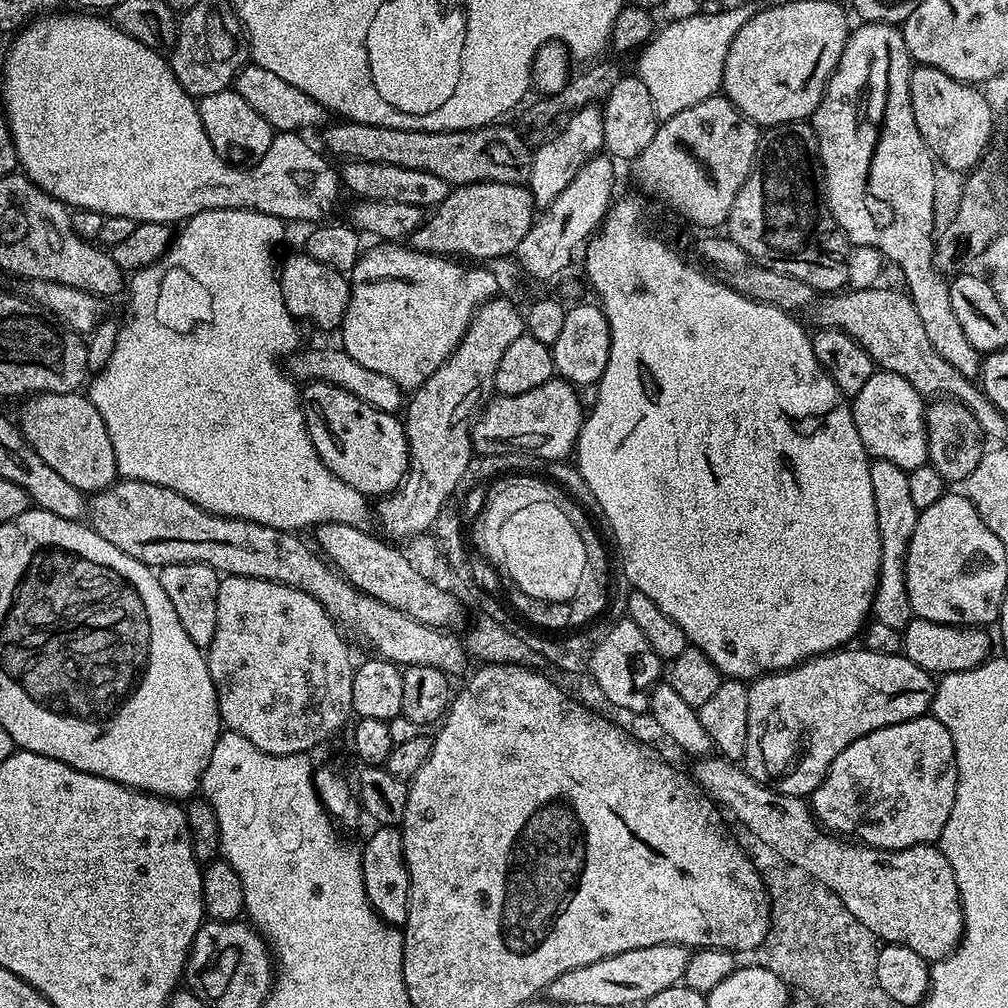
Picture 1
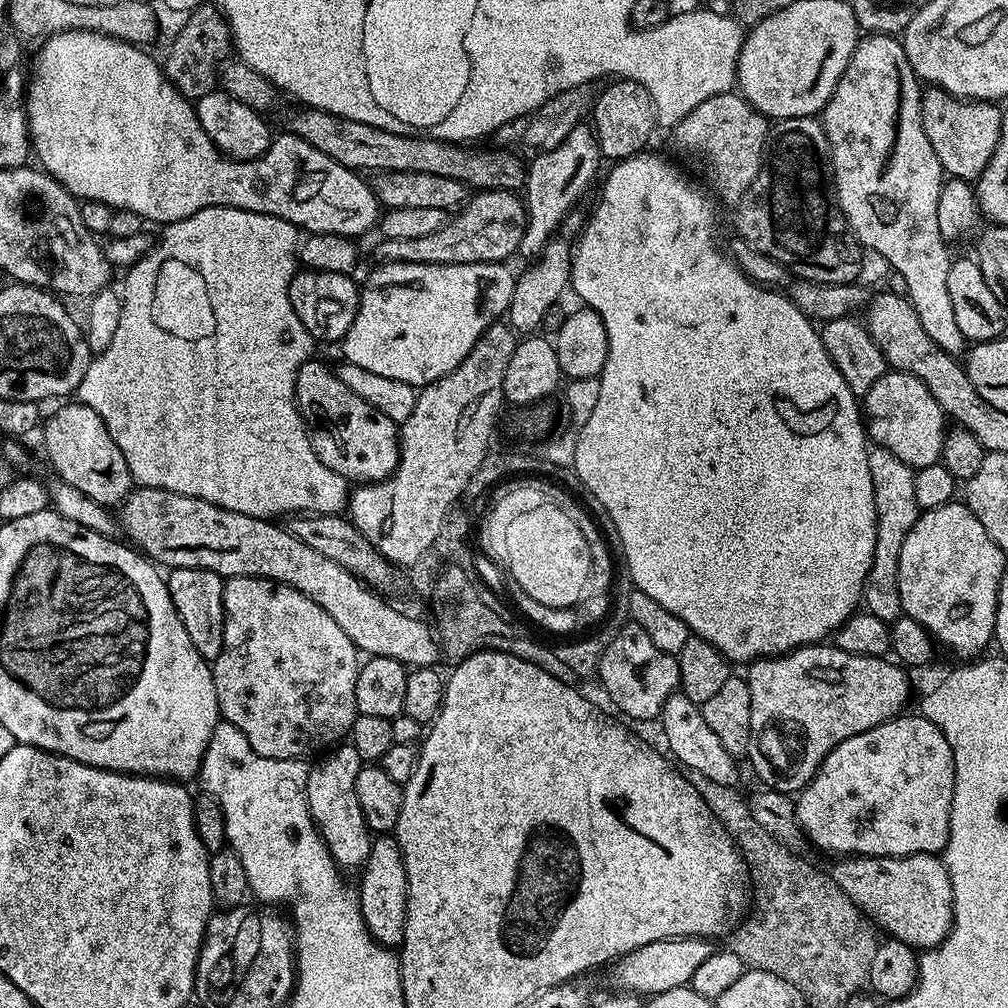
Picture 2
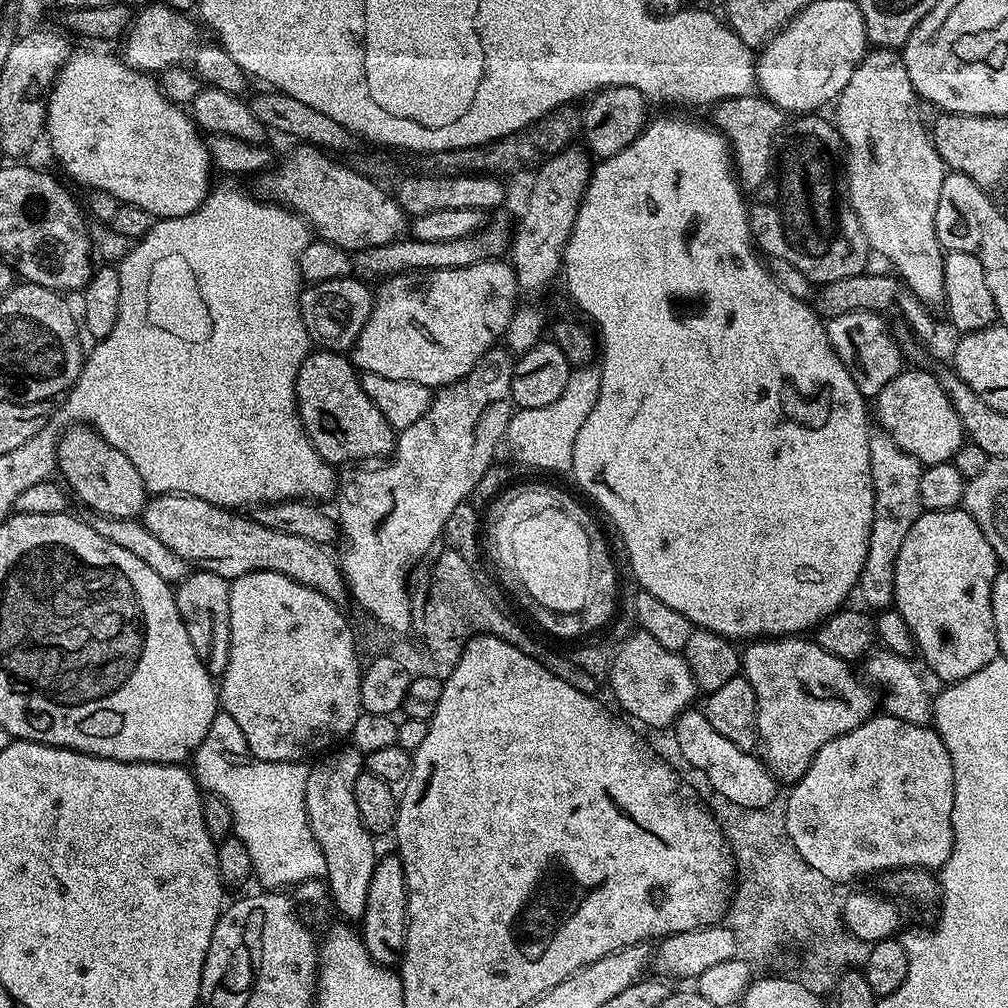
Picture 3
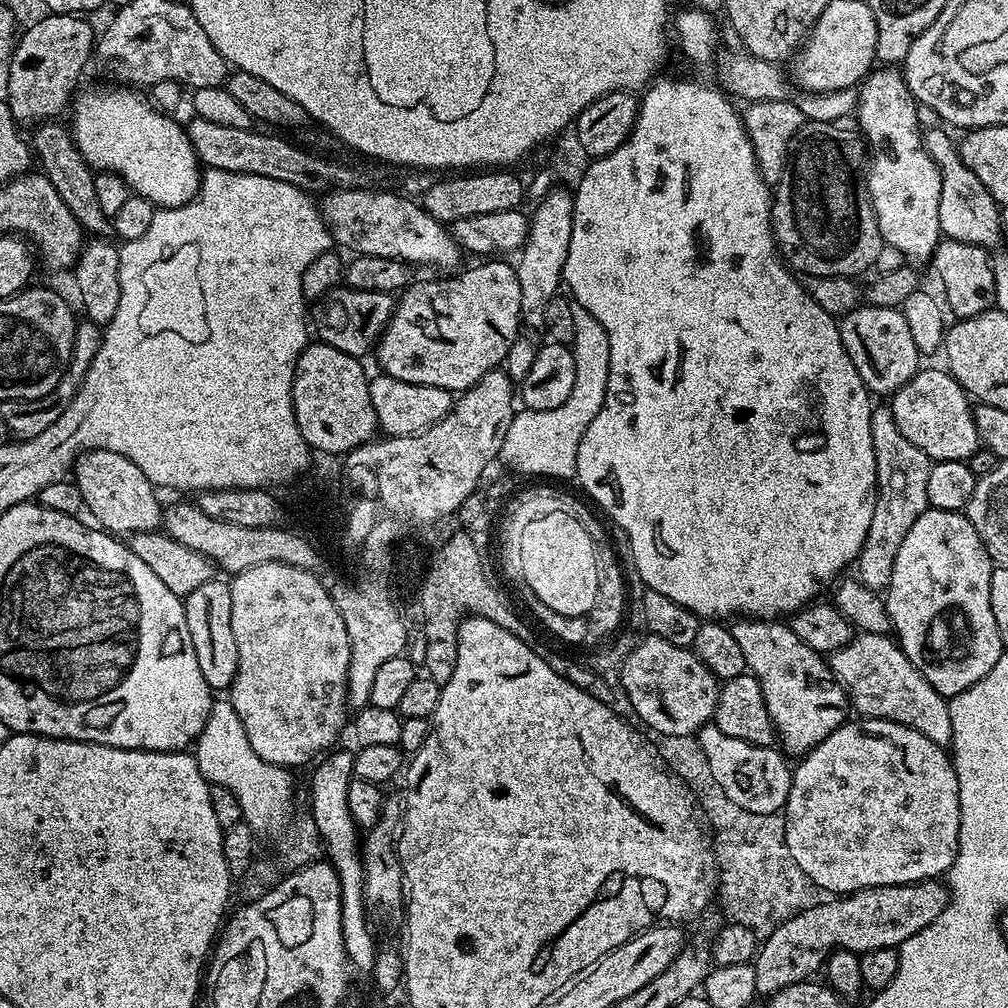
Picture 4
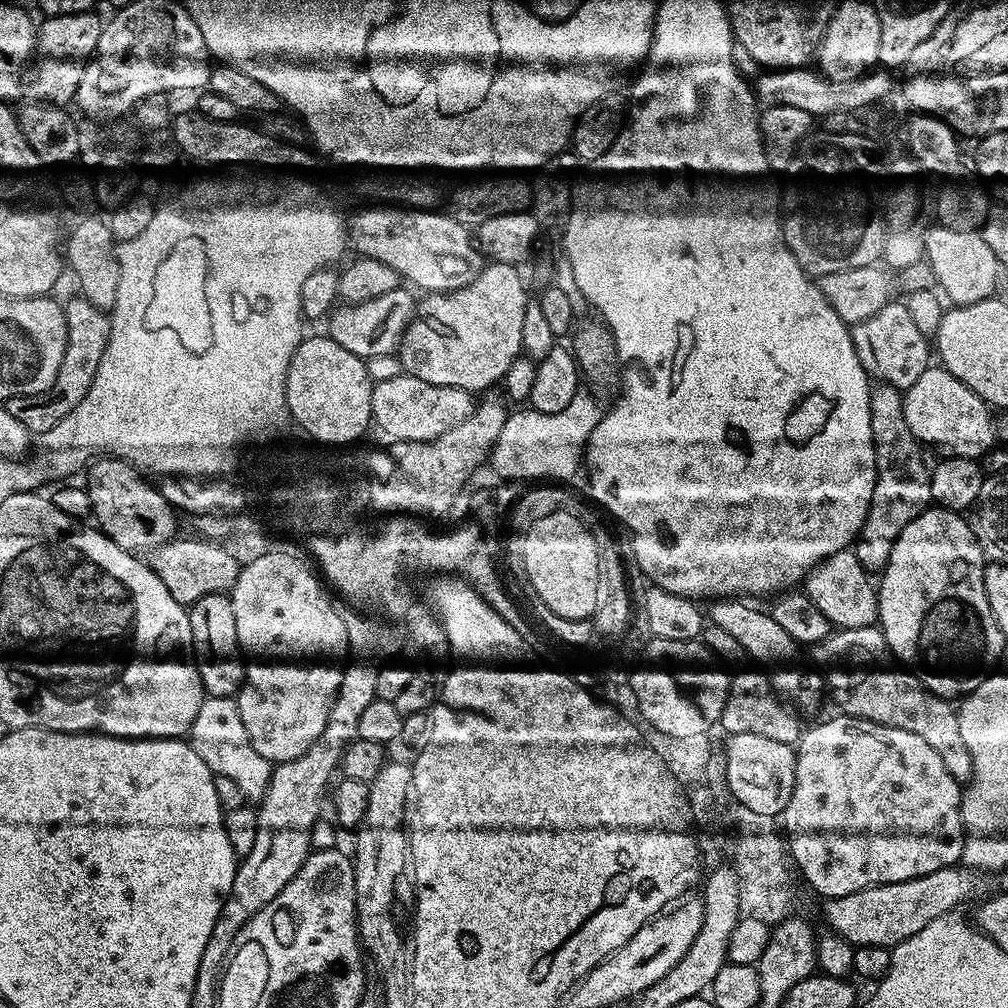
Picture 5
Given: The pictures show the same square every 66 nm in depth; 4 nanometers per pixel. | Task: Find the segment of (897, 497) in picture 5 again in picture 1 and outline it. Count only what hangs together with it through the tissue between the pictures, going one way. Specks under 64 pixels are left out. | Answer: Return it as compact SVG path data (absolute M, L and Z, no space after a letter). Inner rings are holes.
M872 460L868 465L868 469L870 470L870 486L874 486L874 510L878 514L878 534L880 535L880 573L876 583L876 593L872 599L871 619L882 626L890 626L891 628L902 630L914 619L910 598L906 590L906 570L904 567L906 566L908 543L914 534L918 509L916 509L913 500L910 498L910 478L908 473L898 466L894 466L894 462L886 462L885 460Z

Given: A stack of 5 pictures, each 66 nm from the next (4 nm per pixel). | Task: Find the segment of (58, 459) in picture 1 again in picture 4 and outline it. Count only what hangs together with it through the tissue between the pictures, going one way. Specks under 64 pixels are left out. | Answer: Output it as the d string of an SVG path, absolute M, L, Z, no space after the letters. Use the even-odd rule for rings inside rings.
M91 448L88 452L81 452L76 458L74 465L74 483L78 486L78 490L84 499L84 508L93 516L95 523L99 525L103 531L109 534L131 534L133 532L154 532L161 527L162 524L162 507L160 508L160 500L157 489L146 478L146 474L142 474L142 470L138 470L138 466L134 466L134 462L130 462L130 458L122 458L122 454L114 454L114 450L98 450Z

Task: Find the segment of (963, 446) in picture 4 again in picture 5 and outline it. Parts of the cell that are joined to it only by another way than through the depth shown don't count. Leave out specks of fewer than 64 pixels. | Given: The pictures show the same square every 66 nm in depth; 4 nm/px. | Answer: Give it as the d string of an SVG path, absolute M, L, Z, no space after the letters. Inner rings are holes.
M930 366L914 386L903 389L904 417L910 434L925 446L937 448L945 457L961 456L976 460L997 443L997 421L993 409L974 390L970 390L943 366Z

